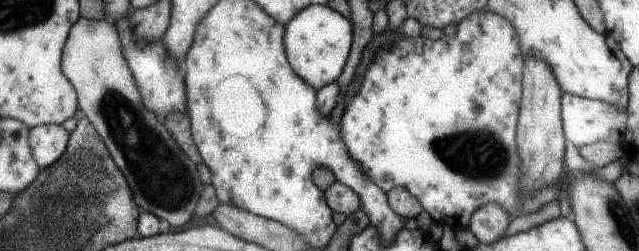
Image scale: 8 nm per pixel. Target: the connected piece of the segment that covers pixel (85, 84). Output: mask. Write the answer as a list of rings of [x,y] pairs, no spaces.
[[[78,19],[70,28],[62,53],[61,68],[77,89],[77,99],[86,118],[97,128],[109,153],[129,181],[134,201],[142,211],[156,215],[174,229],[184,227],[203,190],[195,163],[158,117],[146,109],[134,75],[120,51],[120,37],[107,20]]]

